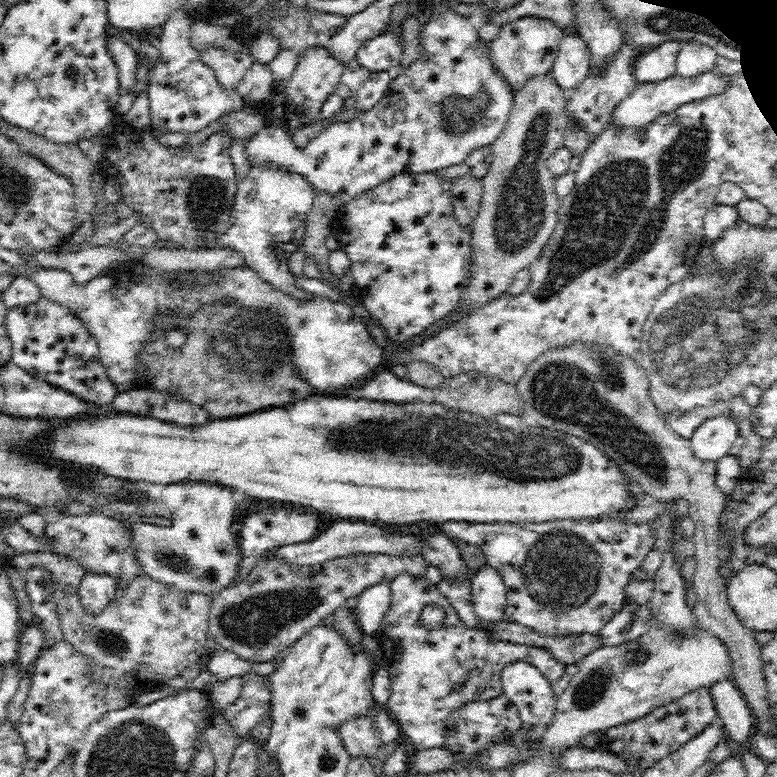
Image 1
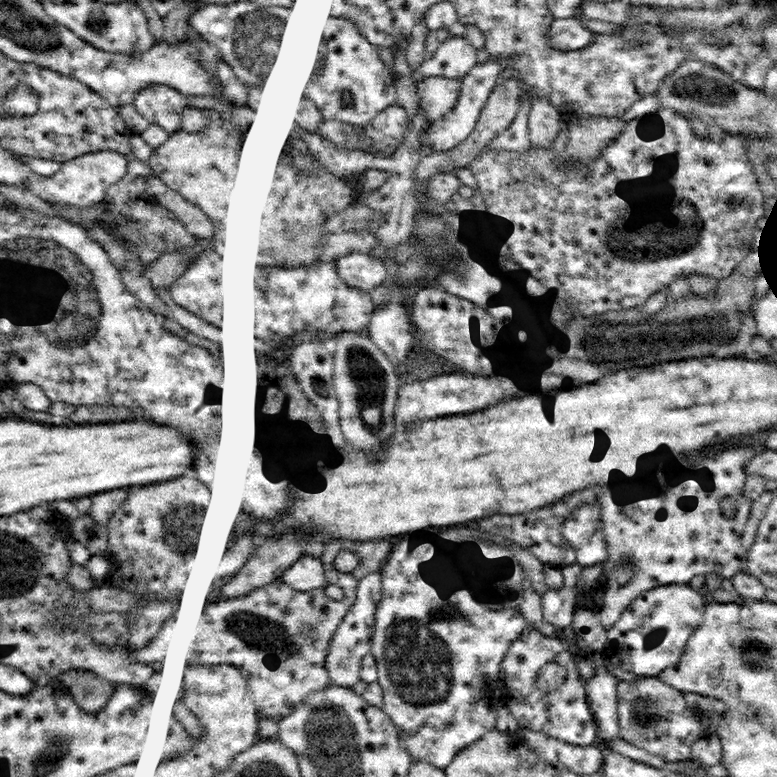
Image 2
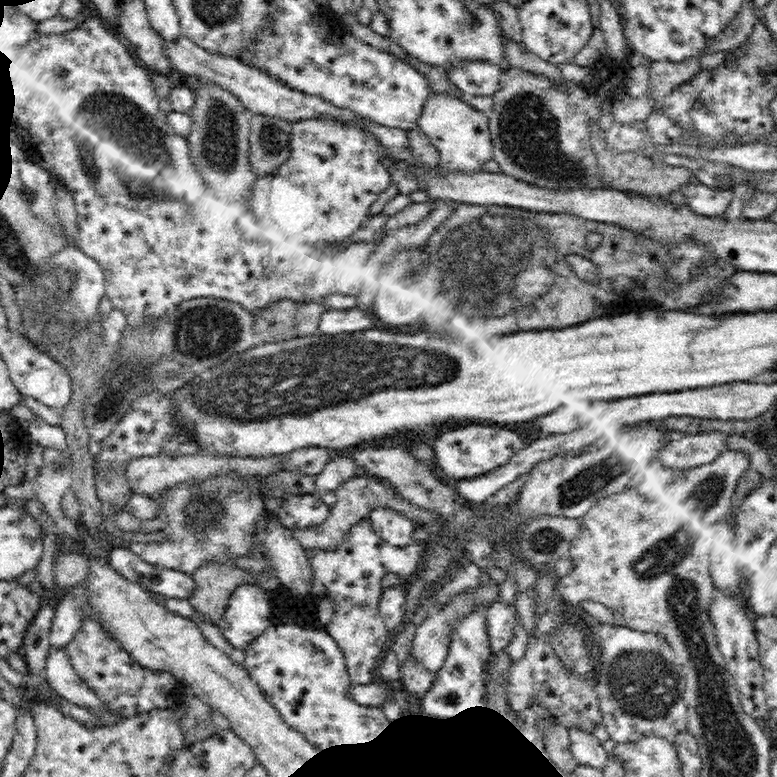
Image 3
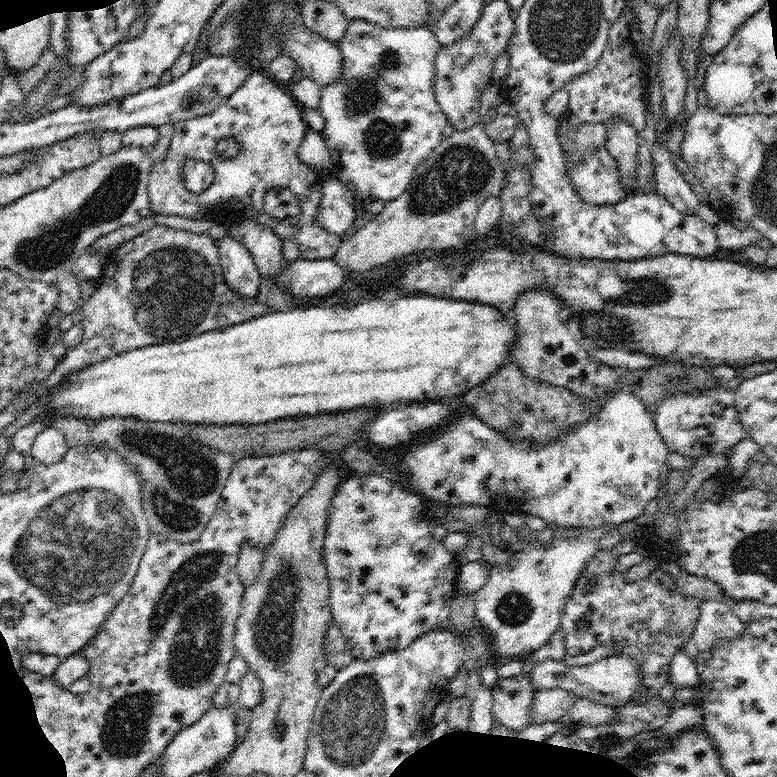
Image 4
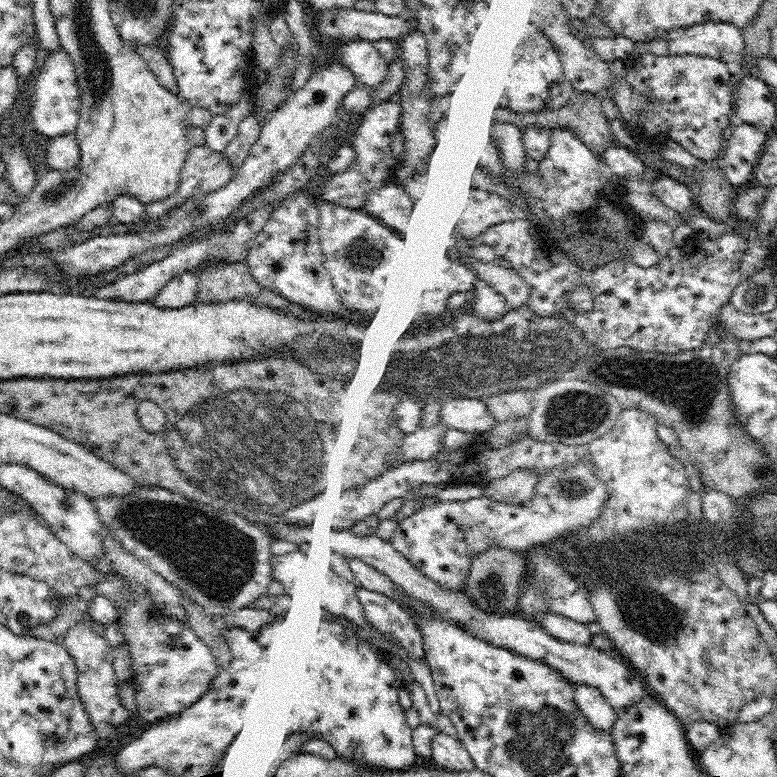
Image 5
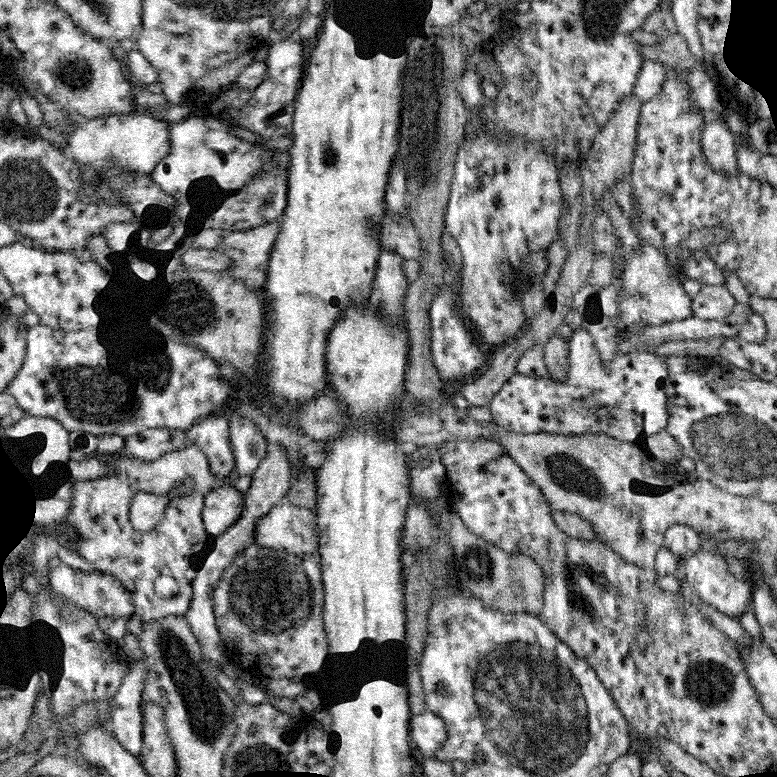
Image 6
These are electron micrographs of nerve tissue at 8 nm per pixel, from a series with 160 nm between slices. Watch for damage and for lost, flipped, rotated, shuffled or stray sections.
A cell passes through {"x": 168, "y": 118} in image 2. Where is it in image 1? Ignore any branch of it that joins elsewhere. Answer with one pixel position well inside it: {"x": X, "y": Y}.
{"x": 651, "y": 99}

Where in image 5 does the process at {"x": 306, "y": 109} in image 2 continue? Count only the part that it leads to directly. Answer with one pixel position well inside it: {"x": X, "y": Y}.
{"x": 491, "y": 583}

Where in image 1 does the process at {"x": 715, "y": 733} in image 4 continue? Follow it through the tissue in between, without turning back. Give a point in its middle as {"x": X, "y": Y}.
{"x": 48, "y": 69}

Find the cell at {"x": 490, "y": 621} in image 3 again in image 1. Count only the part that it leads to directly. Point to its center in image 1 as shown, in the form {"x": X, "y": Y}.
{"x": 254, "y": 701}

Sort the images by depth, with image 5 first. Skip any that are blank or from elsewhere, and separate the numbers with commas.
5, 3, 1, 4, 6, 2

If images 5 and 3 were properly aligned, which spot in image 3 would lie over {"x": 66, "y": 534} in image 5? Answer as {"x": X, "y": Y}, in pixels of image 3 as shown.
{"x": 664, "y": 160}

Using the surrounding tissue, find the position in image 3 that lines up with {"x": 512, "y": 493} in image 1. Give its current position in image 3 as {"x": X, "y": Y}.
{"x": 247, "y": 430}

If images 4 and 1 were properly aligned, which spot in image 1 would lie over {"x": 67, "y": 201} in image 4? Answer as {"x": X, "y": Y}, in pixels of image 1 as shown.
{"x": 649, "y": 683}

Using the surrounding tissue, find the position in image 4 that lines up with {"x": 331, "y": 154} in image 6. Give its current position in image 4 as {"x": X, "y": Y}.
{"x": 614, "y": 294}

